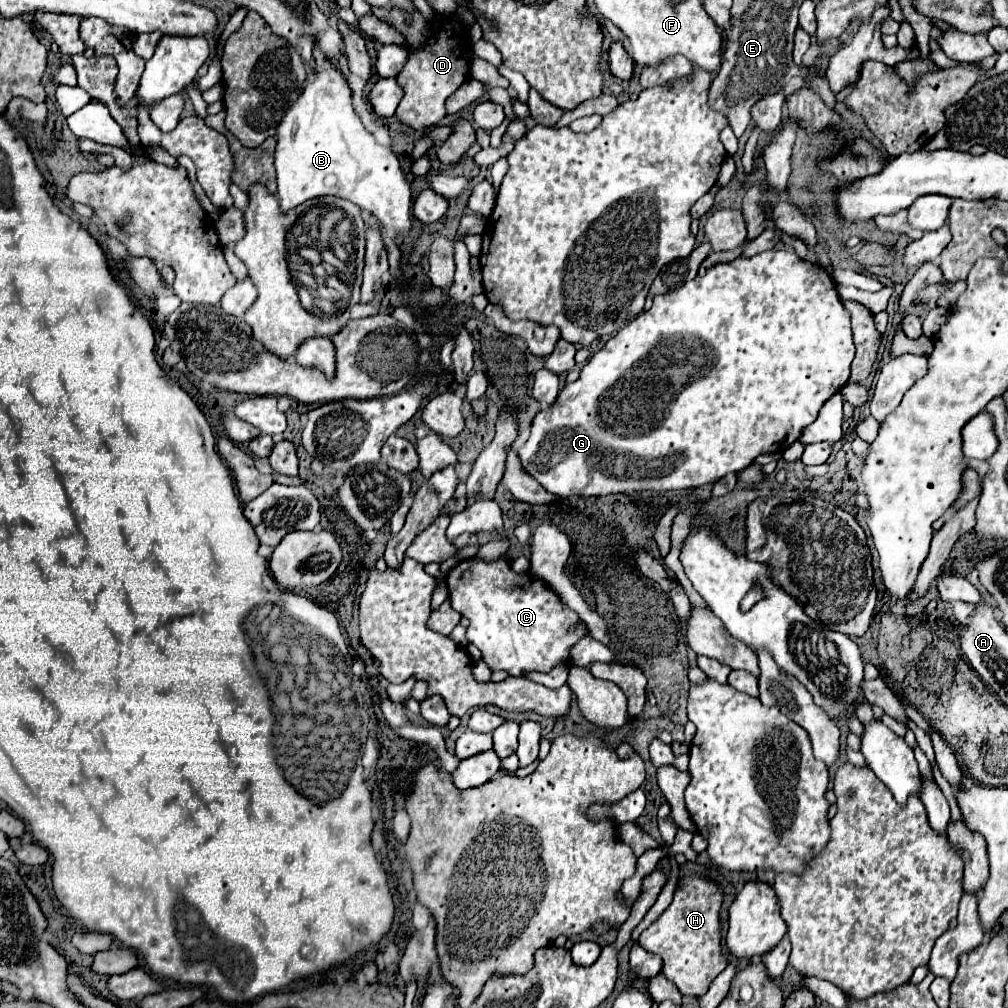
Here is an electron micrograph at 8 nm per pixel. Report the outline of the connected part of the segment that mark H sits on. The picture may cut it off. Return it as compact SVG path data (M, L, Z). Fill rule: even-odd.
M685 874L677 882L669 908L639 936L639 946L663 958L661 972L677 984L681 994L703 996L709 984L727 966L727 958L721 952L721 902L723 892L713 880L697 874Z

